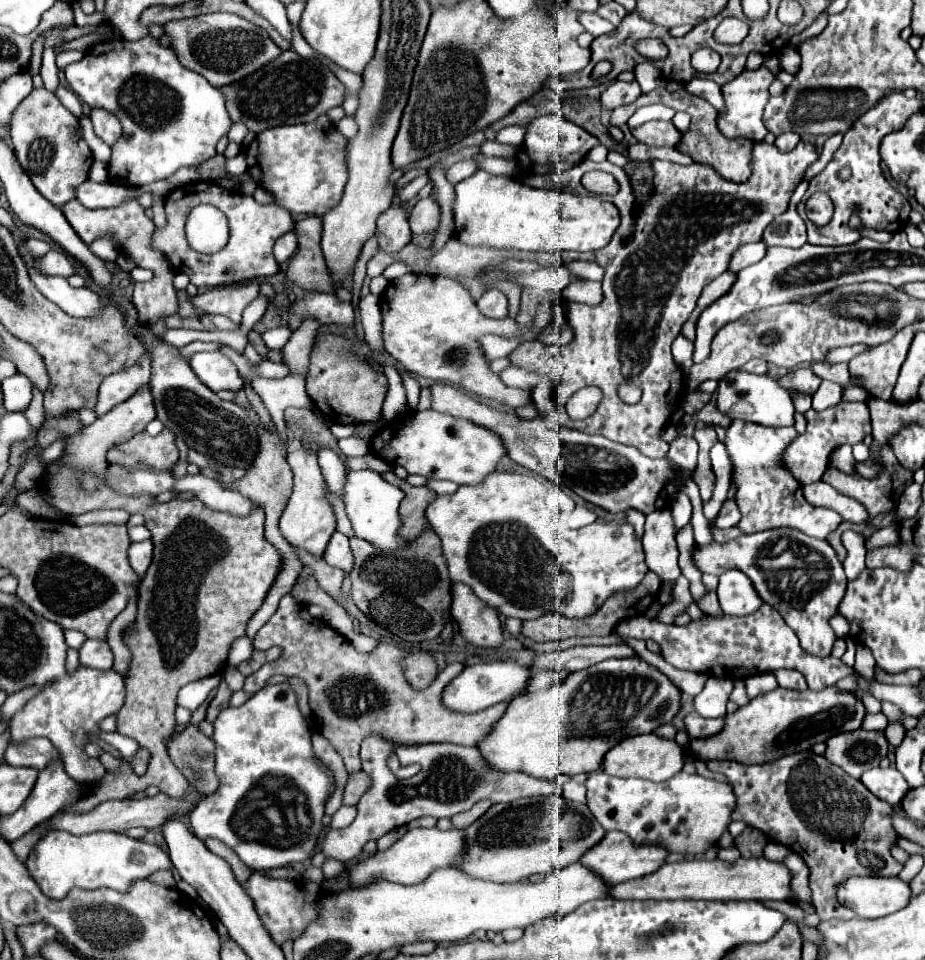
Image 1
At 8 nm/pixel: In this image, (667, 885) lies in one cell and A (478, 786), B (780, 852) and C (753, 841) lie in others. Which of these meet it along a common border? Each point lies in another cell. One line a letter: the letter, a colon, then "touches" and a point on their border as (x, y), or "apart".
A: apart
B: touches (772, 860)
C: touches (751, 856)

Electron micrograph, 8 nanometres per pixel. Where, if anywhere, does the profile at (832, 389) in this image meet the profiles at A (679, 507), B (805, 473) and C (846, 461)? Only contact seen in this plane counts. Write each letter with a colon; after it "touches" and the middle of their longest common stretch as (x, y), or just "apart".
A: apart
B: touches (825, 408)
C: apart

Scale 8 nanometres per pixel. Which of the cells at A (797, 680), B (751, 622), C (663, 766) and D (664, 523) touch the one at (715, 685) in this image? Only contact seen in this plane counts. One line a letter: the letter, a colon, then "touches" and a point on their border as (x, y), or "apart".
A: apart
B: touches (722, 676)
C: apart
D: apart

